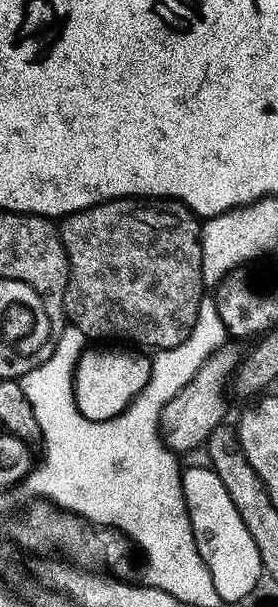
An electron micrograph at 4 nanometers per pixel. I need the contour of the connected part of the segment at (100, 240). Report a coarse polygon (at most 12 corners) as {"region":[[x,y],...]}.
{"region":[[169,198],[61,217],[62,310],[90,342],[180,346],[202,224]]}

